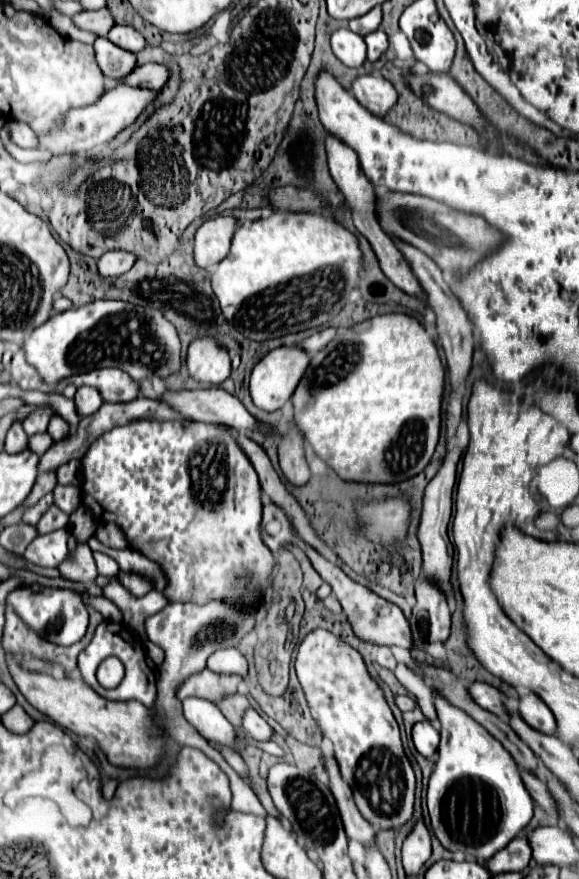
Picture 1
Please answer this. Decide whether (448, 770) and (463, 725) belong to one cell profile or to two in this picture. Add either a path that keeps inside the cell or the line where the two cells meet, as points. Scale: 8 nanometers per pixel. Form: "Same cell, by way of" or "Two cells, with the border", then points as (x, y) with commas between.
Same cell, by way of (442, 767), (455, 751)

